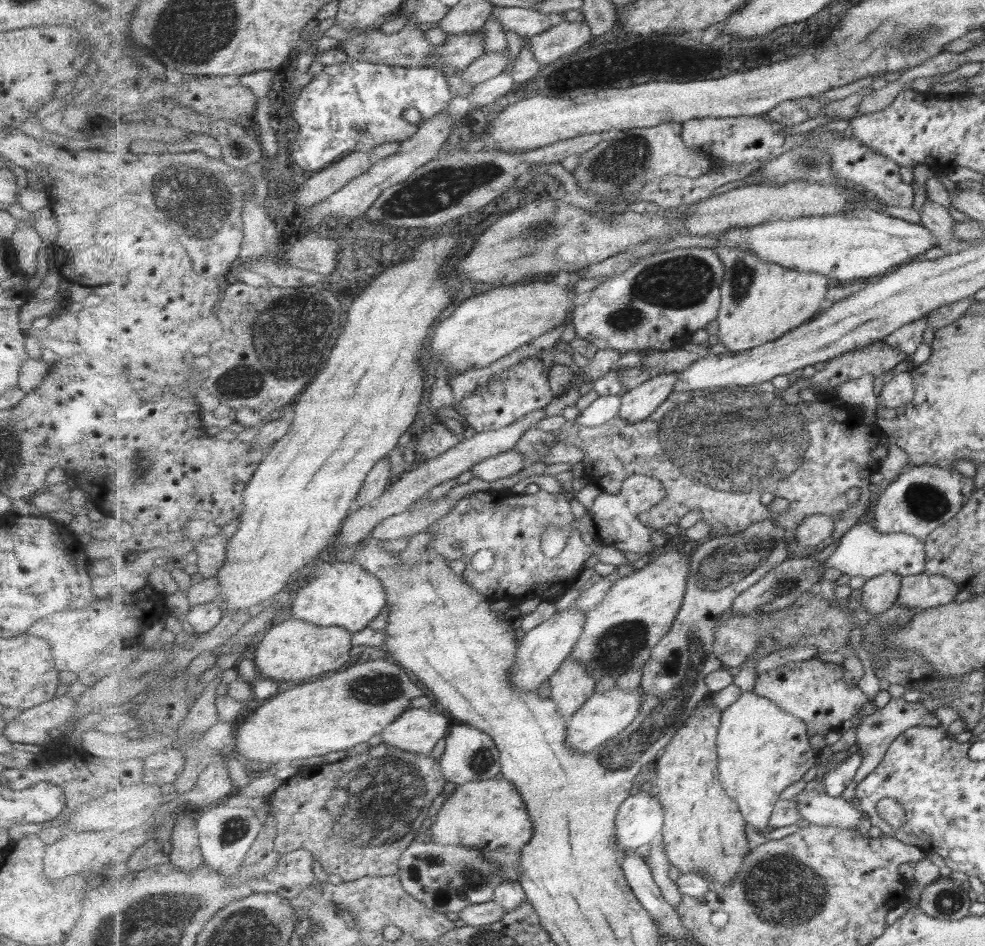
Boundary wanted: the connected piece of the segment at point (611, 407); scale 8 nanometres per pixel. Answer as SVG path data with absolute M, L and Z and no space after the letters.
M607 395L598 396L587 407L579 411L579 415L572 424L577 423L582 426L599 426L609 422L620 414L623 396Z

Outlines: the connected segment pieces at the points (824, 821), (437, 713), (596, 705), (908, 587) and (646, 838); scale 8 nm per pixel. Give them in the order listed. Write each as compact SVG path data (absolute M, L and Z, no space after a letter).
M803 790L795 798L802 818L813 825L856 829L863 820L864 810L860 807L857 809L848 800L835 798L826 792Z
M407 709L381 734L387 744L417 754L431 754L441 738L451 729L453 718L443 709Z
M614 686L611 690L594 692L587 702L568 720L568 745L578 753L590 753L599 747L604 747L613 738L619 736L641 712L641 702L644 701L644 690L624 691Z
M924 571L920 575L902 577L898 601L908 609L921 610L947 604L954 600L957 593L957 586L951 580L947 580L943 576L927 576Z
M639 791L627 798L616 819L616 839L623 856L629 851L643 851L661 835L664 814L656 793Z

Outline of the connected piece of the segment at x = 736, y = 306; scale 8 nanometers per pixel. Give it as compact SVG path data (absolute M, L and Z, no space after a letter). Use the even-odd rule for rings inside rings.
M715 235L675 236L655 253L688 247L714 249L725 264L726 278L722 284L722 308L717 320L719 323L717 335L719 342L733 354L773 342L790 330L809 323L821 308L823 300L827 298L829 279L826 276L764 261L749 249L726 247Z

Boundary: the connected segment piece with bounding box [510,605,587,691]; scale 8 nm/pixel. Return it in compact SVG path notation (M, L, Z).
M571 605L566 609L556 611L550 619L525 633L518 644L517 663L510 676L518 689L536 691L545 680L550 680L563 662L574 652L586 623L586 613L579 607Z

